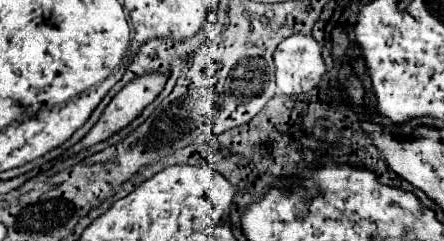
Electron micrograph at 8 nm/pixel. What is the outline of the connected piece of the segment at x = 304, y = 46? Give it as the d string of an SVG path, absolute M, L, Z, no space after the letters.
M287 38L275 50L275 82L287 94L305 94L313 90L325 72L321 46L315 38Z

